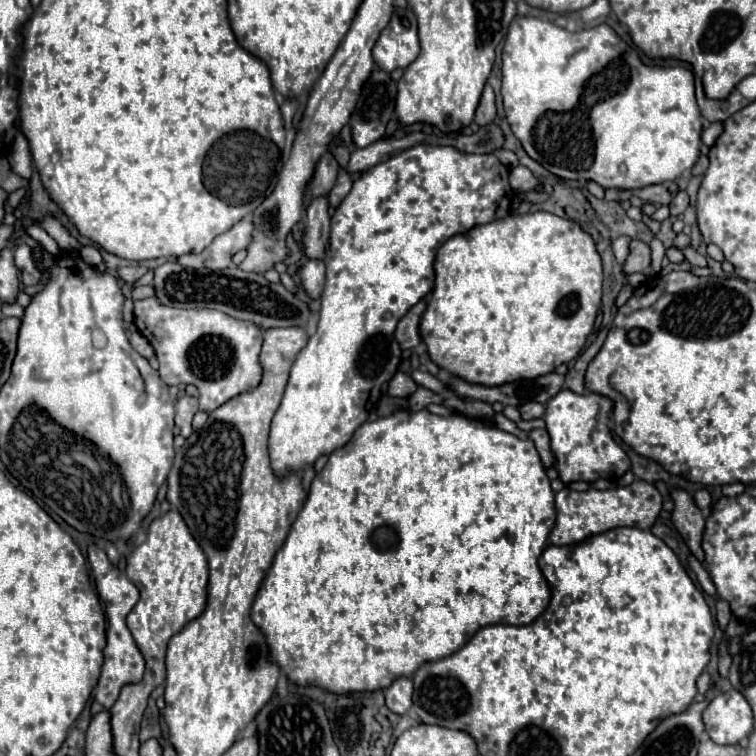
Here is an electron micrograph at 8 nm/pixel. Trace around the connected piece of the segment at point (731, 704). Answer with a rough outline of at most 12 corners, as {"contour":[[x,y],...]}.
{"contour":[[737,689],[707,705],[703,723],[717,745],[753,731],[753,713]]}

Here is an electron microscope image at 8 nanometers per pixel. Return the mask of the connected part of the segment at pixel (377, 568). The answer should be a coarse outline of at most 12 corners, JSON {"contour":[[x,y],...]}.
{"contour":[[401,409],[329,455],[251,607],[379,691],[531,625],[529,439]]}

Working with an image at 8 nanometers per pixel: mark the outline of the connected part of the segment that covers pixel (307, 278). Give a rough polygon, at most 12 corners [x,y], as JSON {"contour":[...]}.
{"contour":[[309,259],[301,269],[303,287],[319,297],[325,285],[325,263]]}

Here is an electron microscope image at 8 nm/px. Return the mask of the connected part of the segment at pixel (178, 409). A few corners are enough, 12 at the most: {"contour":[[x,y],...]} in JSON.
{"contour":[[181,397],[175,405],[175,425],[183,437],[191,435],[197,413],[195,397]]}

